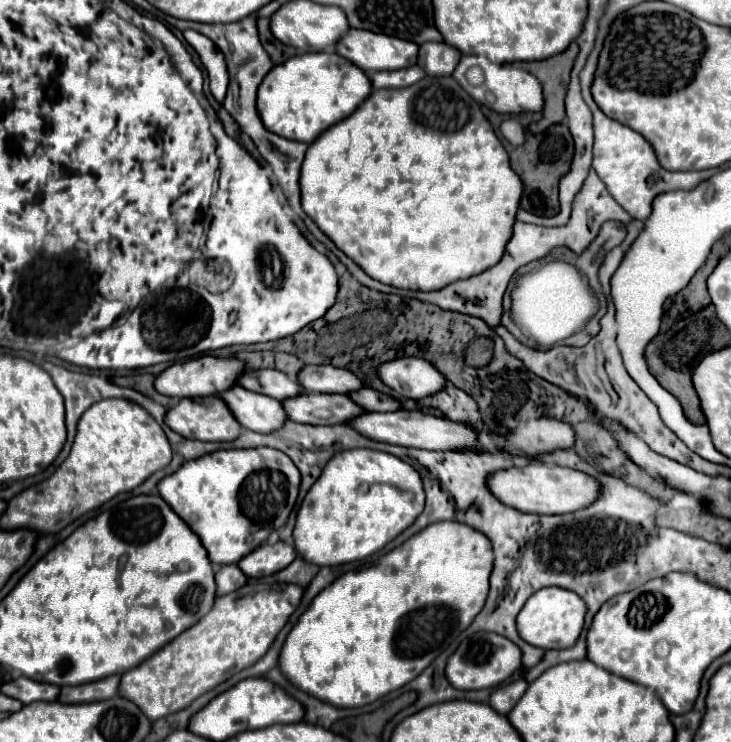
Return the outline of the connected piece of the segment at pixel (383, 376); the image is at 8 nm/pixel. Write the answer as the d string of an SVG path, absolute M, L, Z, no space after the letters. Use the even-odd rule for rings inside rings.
M400 357L376 367L376 375L384 385L406 399L422 399L444 389L444 377L420 357Z

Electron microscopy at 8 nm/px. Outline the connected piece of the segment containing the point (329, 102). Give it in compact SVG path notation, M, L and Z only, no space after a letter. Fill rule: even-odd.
M304 53L276 65L260 83L256 109L268 131L312 143L324 129L348 117L370 93L368 75L338 53Z

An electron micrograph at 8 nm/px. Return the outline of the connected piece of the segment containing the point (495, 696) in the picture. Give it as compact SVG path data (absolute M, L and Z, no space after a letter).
M516 679L512 683L506 683L490 693L488 705L494 707L494 711L500 715L508 715L508 711L518 703L518 699L524 695L526 689L528 689L528 683L524 679Z

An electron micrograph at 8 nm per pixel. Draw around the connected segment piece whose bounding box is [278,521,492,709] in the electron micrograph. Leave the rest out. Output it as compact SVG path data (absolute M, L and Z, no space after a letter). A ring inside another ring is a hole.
M442 521L442 523L432 523L428 525L424 531L420 531L418 535L410 537L406 543L402 543L400 547L392 549L390 553L386 553L382 559L378 559L376 563L360 569L360 571L348 571L342 577L338 577L332 585L328 585L324 591L320 591L310 607L300 615L298 623L292 627L292 631L288 633L282 651L280 651L280 659L278 659L278 667L282 671L282 675L294 685L300 687L300 691L308 693L308 695L316 695L316 699L324 701L324 703L332 703L334 707L362 707L368 705L380 697L384 697L390 691L400 689L402 685L406 685L408 681L416 679L450 643L454 637L460 635L460 631L464 631L474 617L480 613L486 595L488 595L488 577L492 571L492 545L490 541L476 529L462 525L462 523L454 523L454 521Z

